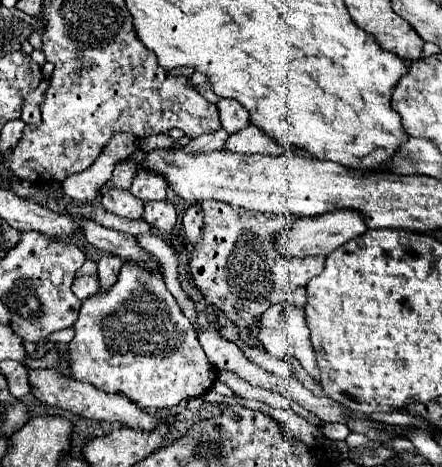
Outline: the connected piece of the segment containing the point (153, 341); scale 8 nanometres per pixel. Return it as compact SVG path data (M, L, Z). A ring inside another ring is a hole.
M125 261L119 279L109 289L101 289L83 301L77 321L73 323L75 337L71 349L71 377L91 383L107 393L119 393L133 403L151 409L171 409L177 403L207 393L217 381L217 373L207 363L205 351L197 339L197 331L181 313L177 301L163 283L163 273L147 269L135 261Z

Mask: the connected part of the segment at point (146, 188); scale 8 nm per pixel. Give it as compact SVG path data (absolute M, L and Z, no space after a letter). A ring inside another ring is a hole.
M141 169L141 171L137 171L137 175L133 179L131 193L143 201L157 201L157 199L165 197L167 187L169 185L167 185L167 179L163 179L163 173Z

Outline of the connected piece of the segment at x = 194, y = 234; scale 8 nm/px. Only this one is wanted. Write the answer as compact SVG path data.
M201 205L187 207L187 211L183 215L183 227L189 241L191 241L191 245L197 245L201 241L201 237L203 237L203 225L205 225L203 217L205 217L205 213L203 213Z

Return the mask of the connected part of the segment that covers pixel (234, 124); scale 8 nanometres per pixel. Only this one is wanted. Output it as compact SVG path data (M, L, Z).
M219 99L217 109L219 109L221 127L227 133L237 133L237 131L241 131L243 127L249 125L249 113L247 113L247 109L243 105L239 105L239 101Z

